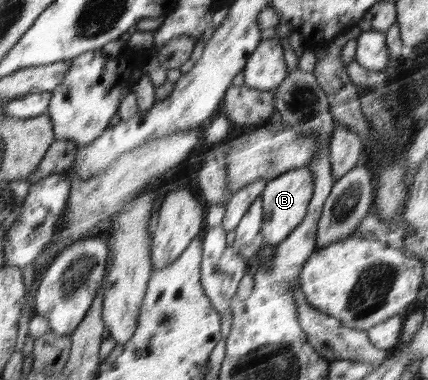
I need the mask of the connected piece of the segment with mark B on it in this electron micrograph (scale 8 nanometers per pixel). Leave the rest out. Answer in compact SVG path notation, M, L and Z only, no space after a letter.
M310 167L293 169L277 176L276 179L267 181L261 194L264 213L259 232L261 242L279 245L300 226L308 214L309 203L312 202L313 191L316 189L315 184L316 179L310 172Z

